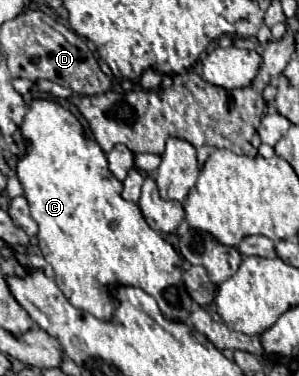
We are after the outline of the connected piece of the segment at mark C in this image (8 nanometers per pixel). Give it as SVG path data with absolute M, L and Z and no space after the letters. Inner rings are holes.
M35 98L27 106L21 134L27 140L29 152L17 162L17 178L23 184L31 218L38 226L37 245L47 264L55 270L55 282L67 300L75 308L87 310L99 320L107 320L113 310L113 304L109 302L111 290L119 284L129 284L151 294L157 300L163 316L185 322L189 312L195 308L195 302L189 300L185 286L179 284L183 278L179 254L169 242L147 226L137 204L121 198L121 182L109 172L103 150L95 140L85 136L81 122L59 102Z

